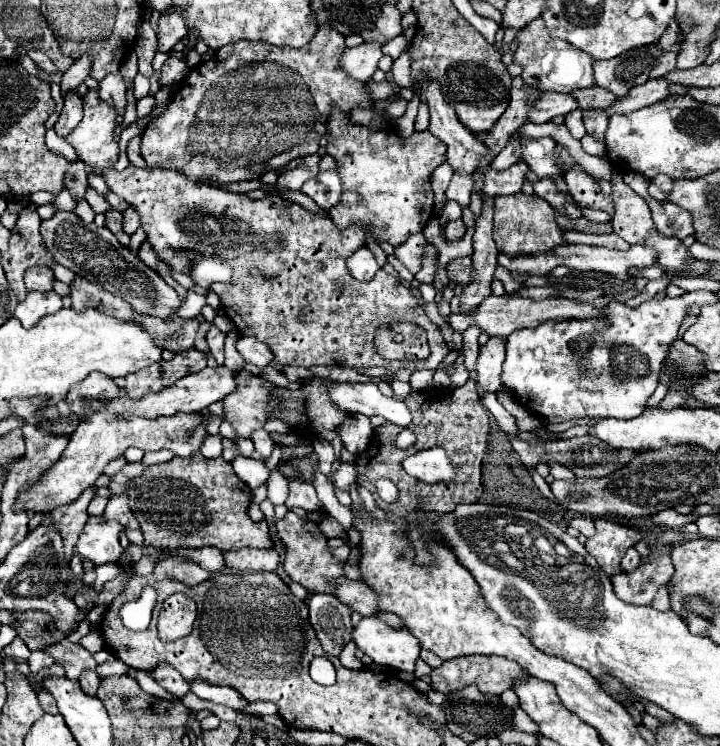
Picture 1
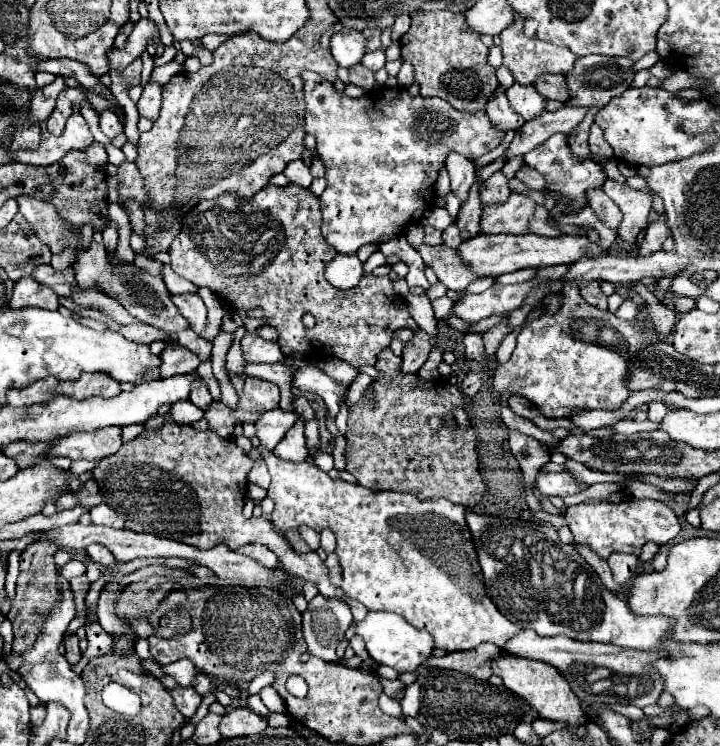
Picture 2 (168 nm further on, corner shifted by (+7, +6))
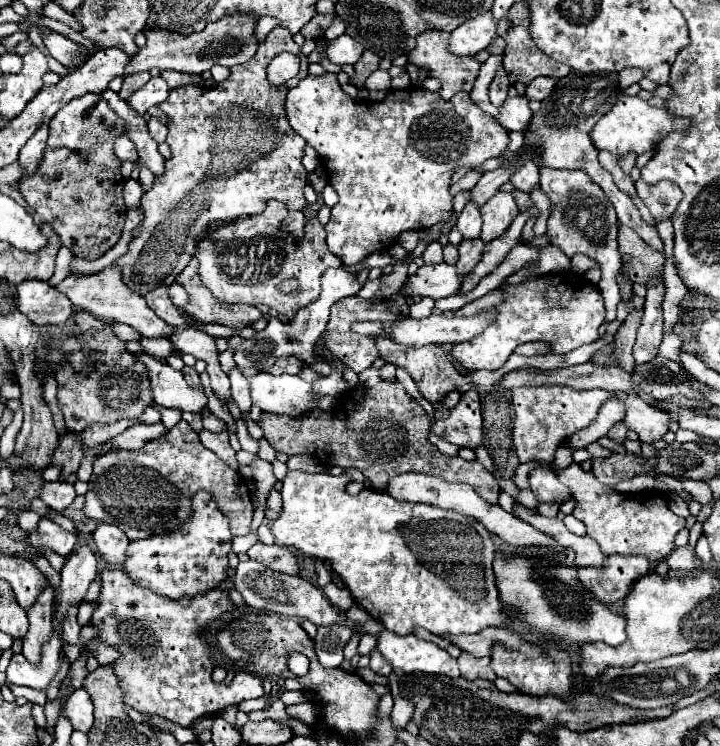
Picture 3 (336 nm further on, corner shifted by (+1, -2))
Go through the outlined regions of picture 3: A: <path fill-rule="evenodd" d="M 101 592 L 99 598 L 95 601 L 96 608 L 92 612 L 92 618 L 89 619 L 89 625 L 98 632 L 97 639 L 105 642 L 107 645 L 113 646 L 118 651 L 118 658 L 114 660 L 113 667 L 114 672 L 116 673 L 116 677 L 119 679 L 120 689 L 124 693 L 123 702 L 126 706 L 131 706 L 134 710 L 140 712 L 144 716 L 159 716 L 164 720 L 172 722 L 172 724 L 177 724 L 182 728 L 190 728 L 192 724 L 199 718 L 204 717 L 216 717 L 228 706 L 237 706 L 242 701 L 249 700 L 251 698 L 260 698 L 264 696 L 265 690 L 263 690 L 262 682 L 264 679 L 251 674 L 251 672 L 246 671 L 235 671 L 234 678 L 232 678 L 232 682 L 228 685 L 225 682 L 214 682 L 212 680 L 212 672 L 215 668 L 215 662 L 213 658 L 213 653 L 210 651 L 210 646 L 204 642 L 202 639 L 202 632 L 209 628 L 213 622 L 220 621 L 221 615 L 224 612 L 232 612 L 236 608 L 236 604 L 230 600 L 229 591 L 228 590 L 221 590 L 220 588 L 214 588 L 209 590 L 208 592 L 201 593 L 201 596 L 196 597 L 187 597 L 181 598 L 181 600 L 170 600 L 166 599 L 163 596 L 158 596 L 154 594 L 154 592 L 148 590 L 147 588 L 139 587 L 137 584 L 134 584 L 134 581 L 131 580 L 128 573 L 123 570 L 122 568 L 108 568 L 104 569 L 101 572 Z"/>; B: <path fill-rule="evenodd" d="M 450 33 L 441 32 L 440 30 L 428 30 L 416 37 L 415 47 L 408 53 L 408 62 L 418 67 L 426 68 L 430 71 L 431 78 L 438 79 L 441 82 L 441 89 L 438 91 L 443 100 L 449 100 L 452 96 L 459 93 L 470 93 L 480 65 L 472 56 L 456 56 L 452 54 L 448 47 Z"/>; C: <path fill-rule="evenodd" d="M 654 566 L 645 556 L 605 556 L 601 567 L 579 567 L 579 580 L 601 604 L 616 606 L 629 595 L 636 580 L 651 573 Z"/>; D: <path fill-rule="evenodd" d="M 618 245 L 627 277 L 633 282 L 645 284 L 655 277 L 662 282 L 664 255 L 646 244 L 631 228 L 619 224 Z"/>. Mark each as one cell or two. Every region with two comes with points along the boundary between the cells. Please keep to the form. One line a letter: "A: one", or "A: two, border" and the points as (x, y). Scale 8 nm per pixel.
A: one
B: one
C: one
D: one

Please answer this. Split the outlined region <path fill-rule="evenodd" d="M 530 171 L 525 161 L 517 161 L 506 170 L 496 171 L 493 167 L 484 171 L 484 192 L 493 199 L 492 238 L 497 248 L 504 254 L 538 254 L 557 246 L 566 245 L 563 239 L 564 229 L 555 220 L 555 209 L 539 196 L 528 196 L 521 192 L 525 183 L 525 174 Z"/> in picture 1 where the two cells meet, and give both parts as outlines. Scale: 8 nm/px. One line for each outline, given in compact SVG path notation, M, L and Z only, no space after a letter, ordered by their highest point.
M517 161L506 170L496 171L493 167L484 171L484 192L494 199L498 196L510 196L521 192L525 183L525 174L530 171L525 161Z
M518 192L510 196L498 196L493 199L492 238L497 248L504 254L538 254L557 246L566 245L563 239L564 229L555 220L555 209L539 196L528 196Z

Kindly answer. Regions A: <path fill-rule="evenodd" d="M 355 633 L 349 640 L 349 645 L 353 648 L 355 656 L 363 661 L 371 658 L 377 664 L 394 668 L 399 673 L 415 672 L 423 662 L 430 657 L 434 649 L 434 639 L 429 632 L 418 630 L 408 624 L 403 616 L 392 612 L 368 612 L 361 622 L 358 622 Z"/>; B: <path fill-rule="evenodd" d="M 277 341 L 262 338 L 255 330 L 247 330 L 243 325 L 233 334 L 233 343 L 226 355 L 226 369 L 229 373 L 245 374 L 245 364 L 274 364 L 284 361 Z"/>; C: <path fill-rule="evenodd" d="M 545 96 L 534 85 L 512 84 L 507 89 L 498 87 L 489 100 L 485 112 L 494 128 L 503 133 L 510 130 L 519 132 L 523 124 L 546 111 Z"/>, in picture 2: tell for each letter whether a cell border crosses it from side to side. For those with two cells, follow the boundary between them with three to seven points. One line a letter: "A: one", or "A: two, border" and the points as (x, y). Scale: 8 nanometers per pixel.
A: two, border (356, 635), (361, 639), (367, 653), (371, 657)
B: two, border (246, 329), (240, 340), (240, 347), (241, 354), (247, 362)
C: two, border (505, 89), (504, 93), (510, 106), (527, 120)

